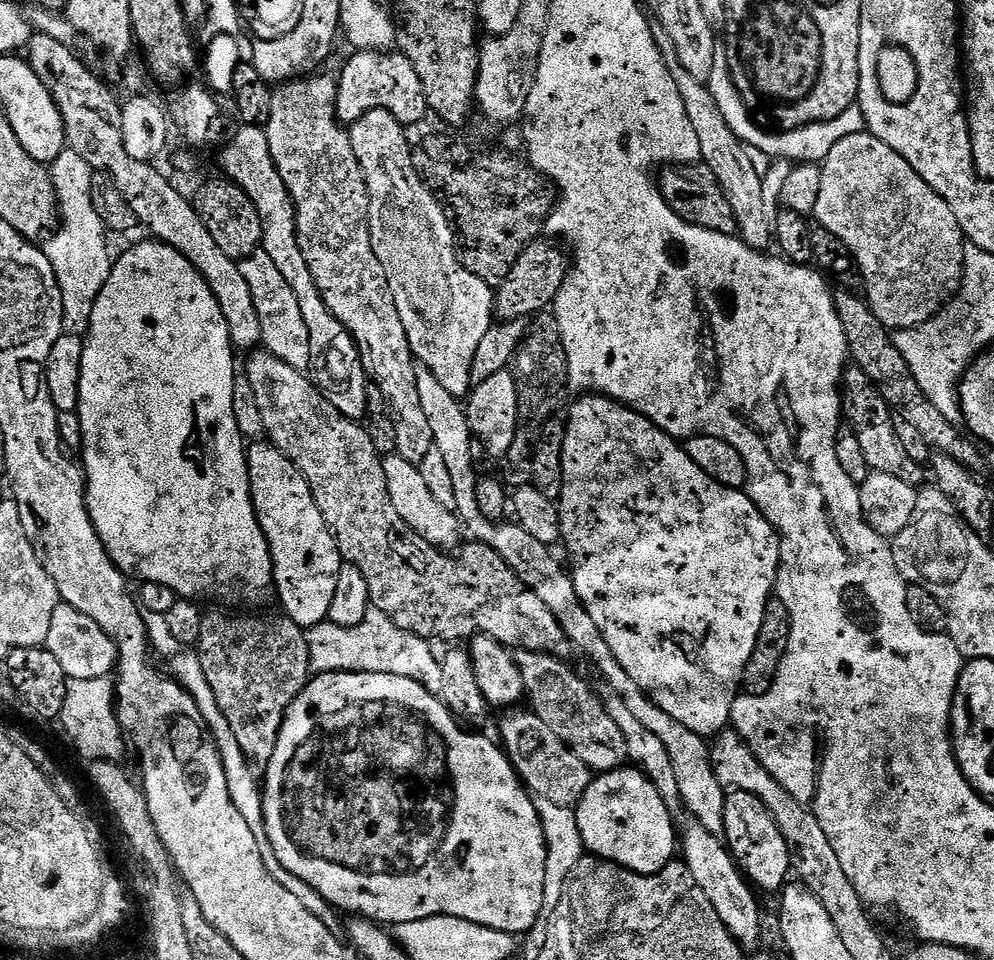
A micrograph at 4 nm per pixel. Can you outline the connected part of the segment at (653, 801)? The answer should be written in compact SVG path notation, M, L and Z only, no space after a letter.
M635 766L599 773L590 782L586 794L582 794L582 798L574 806L574 811L578 822L578 834L582 834L582 842L591 855L620 864L623 868L643 876L662 870L677 855L678 828L676 832L675 826L672 825L674 813L668 809L666 802L662 802L658 790L648 781L648 777Z

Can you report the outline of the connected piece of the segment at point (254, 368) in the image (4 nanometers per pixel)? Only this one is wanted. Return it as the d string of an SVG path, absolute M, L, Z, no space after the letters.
M266 350L253 351L249 356L252 357L248 360L246 375L250 386L254 386L254 399L257 400L258 410L262 413L262 422L264 423L267 439L278 450L282 450L282 454L286 454L286 458L290 458L290 462L294 462L294 466L302 474L302 478L306 478L306 482L314 494L314 502L318 506L318 510L322 510L324 521L328 523L328 528L332 531L332 536L336 540L341 557L358 570L362 570L362 578L366 578L366 587L370 590L371 607L382 610L382 614L386 614L386 618L390 618L390 622L394 622L394 626L398 626L415 636L421 636L421 638L429 642L464 639L464 641L467 641L469 638L479 634L494 638L509 650L544 652L548 656L559 656L561 658L568 658L568 655L573 655L574 649L572 643L566 638L562 626L558 626L558 618L554 618L554 614L550 614L550 606L546 606L538 598L538 594L531 592L518 578L518 574L514 574L514 570L510 570L510 566L506 566L506 562L502 562L502 558L494 550L490 550L490 546L475 542L468 542L468 545L465 543L459 549L459 552L461 551L460 557L455 560L452 554L434 547L430 542L426 542L426 538L419 536L404 521L402 514L398 514L394 502L390 502L390 490L386 486L384 461L380 453L374 450L374 442L370 442L370 434L363 423L346 418L338 410L334 410L334 406L330 406L330 402L326 402L326 398L317 390L311 379L305 373L294 370L294 366L286 366L286 362L282 362L282 358L270 354Z

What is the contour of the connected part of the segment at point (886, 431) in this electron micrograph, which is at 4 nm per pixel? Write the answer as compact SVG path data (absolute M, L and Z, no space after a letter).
M859 366L849 367L842 381L842 416L847 427L848 424L852 427L852 432L856 435L853 436L854 442L860 447L864 462L871 471L902 478L902 482L907 484L923 485L924 476L926 480L925 469L924 472L920 469L919 462L908 453L907 446L900 441L892 409Z

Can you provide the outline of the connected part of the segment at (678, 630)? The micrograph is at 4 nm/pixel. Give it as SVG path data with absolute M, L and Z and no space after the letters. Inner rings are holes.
M584 394L577 400L580 401L573 406L572 413L566 416L562 450L562 494L558 503L560 538L563 547L568 547L568 556L572 559L570 571L578 590L578 598L582 598L582 606L586 606L590 618L594 618L598 630L602 630L602 638L606 638L606 643L614 658L618 658L622 670L626 670L626 674L630 674L630 678L642 686L644 695L649 696L659 708L666 710L674 722L682 722L686 730L694 730L694 734L705 738L715 737L729 727L732 703L742 688L744 667L746 662L750 662L750 654L754 654L758 630L762 630L762 614L773 595L776 572L780 569L780 538L747 491L727 488L714 482L714 478L710 478L702 466L693 462L687 447L682 446L679 439L667 436L641 412L599 394Z

